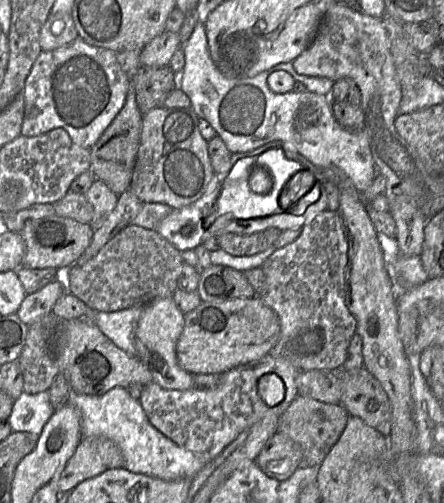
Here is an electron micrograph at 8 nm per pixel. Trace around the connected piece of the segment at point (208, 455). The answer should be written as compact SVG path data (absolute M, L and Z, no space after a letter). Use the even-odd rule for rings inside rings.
M268 354L220 374L219 384L214 389L170 390L151 382L143 386L139 401L157 430L177 445L209 462L220 455L242 431L265 415L280 417L298 396L296 378L299 373L287 360ZM266 374L276 374L285 386L285 397L275 407L267 406L258 394L258 382Z

